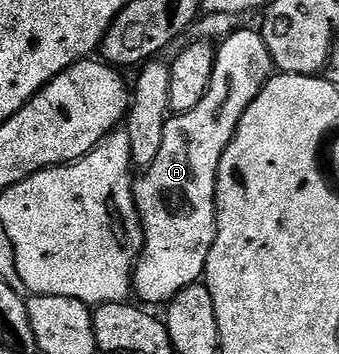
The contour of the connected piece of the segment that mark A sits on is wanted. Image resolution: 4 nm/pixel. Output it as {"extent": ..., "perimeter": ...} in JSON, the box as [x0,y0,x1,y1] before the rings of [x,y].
{"extent":[133,27,275,305],"perimeter":[[[236,27],[218,45],[213,78],[205,98],[193,110],[168,119],[161,151],[140,175],[143,177],[133,184],[135,205],[143,224],[143,251],[135,261],[133,292],[144,305],[166,305],[185,286],[204,279],[209,250],[215,241],[215,183],[219,163],[245,110],[275,71],[262,31]]]}

